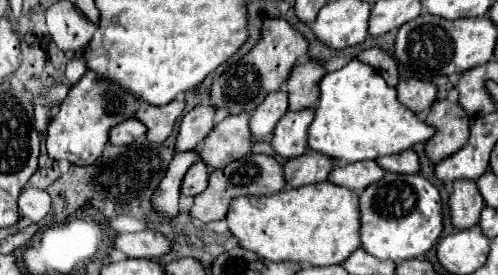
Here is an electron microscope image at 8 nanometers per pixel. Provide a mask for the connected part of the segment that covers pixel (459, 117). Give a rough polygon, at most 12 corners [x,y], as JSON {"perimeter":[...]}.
{"perimeter":[[436,101],[422,117],[436,133],[424,153],[434,163],[460,151],[470,119],[458,103]]}

